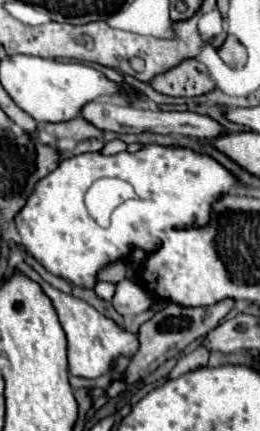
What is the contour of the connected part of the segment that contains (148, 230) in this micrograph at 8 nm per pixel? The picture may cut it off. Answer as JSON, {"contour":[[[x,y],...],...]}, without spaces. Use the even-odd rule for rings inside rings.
{"contour":[[[144,145],[136,153],[118,153],[112,157],[106,157],[102,153],[82,153],[74,155],[70,159],[64,159],[58,163],[58,167],[46,175],[38,185],[34,187],[32,195],[28,197],[26,205],[20,209],[16,215],[16,227],[20,235],[20,243],[24,249],[44,265],[46,271],[50,271],[56,277],[66,279],[70,285],[76,287],[94,287],[96,285],[96,275],[102,267],[112,265],[114,261],[124,261],[134,249],[142,249],[144,253],[154,253],[162,245],[160,233],[166,229],[186,229],[186,227],[206,227],[210,221],[210,211],[212,205],[222,197],[222,193],[228,193],[236,189],[240,181],[224,169],[216,159],[198,153],[194,149],[186,147],[164,147],[164,145]],[[102,177],[118,177],[128,181],[132,187],[136,187],[136,199],[130,203],[124,203],[120,211],[114,211],[110,227],[100,227],[88,213],[86,207],[82,205],[82,197],[86,189]]]}

